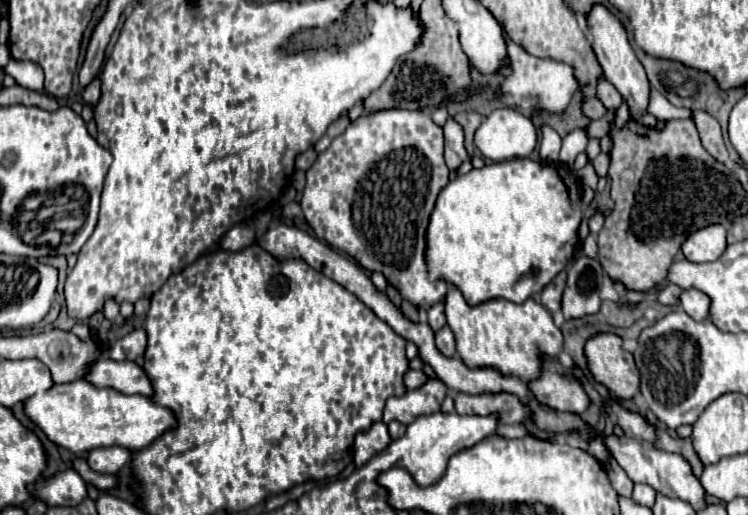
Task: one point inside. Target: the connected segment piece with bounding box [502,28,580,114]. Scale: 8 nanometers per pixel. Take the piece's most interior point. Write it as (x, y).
(535, 83)

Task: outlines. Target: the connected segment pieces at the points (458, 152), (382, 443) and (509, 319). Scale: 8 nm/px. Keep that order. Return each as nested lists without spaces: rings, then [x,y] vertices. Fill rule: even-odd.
[[[448,118],[444,126],[444,138],[446,138],[446,166],[450,170],[450,180],[458,176],[458,168],[464,160],[470,160],[466,148],[464,148],[464,132],[460,124],[456,124],[452,118]]]
[[[374,422],[368,430],[360,432],[353,444],[353,463],[356,468],[362,468],[370,458],[380,454],[390,444],[388,428],[384,422]]]
[[[450,286],[444,298],[448,326],[456,336],[458,356],[466,366],[492,366],[502,374],[520,376],[522,380],[532,380],[540,376],[542,360],[540,356],[556,356],[562,350],[562,332],[554,324],[552,314],[542,308],[540,302],[528,298],[524,304],[514,304],[502,298],[486,300],[482,304],[466,304],[462,292]]]

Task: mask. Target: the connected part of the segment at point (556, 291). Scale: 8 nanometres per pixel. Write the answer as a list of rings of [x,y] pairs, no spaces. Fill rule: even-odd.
[[[560,272],[560,274],[540,292],[540,302],[542,302],[550,312],[560,310],[560,298],[562,298],[564,286],[566,286],[566,272]]]

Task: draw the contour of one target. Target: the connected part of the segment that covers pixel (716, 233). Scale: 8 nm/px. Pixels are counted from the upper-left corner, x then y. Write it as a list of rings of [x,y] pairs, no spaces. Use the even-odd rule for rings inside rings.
[[[710,224],[700,228],[682,244],[682,252],[690,262],[712,262],[726,250],[726,228],[722,224]]]

